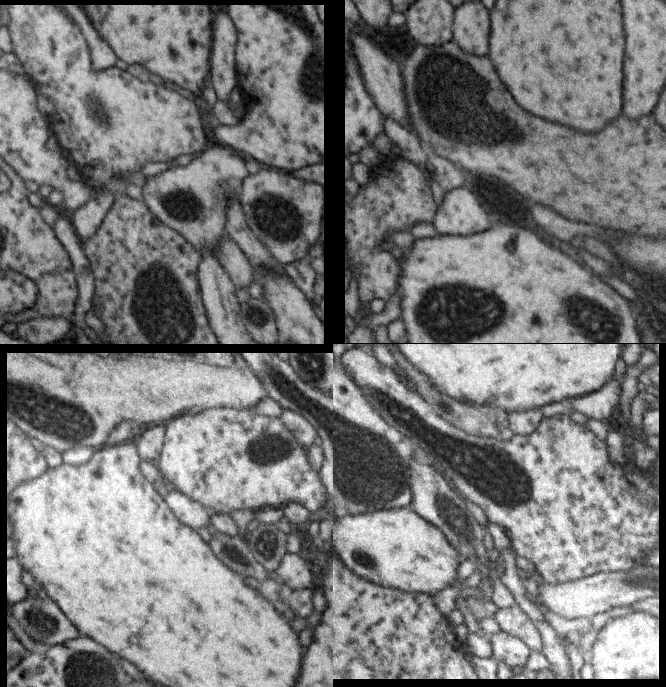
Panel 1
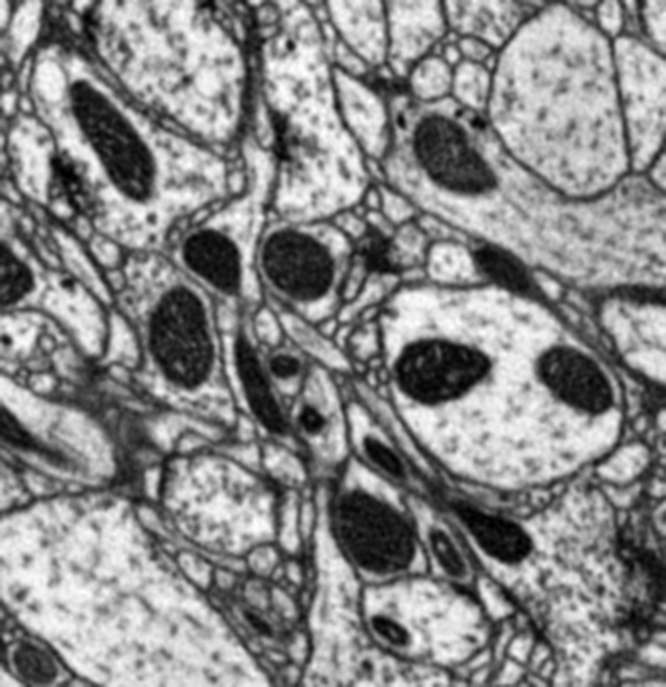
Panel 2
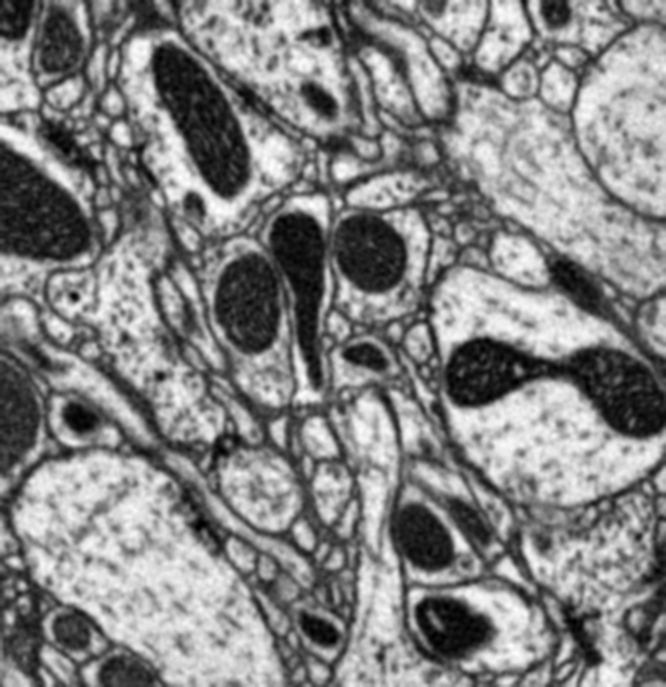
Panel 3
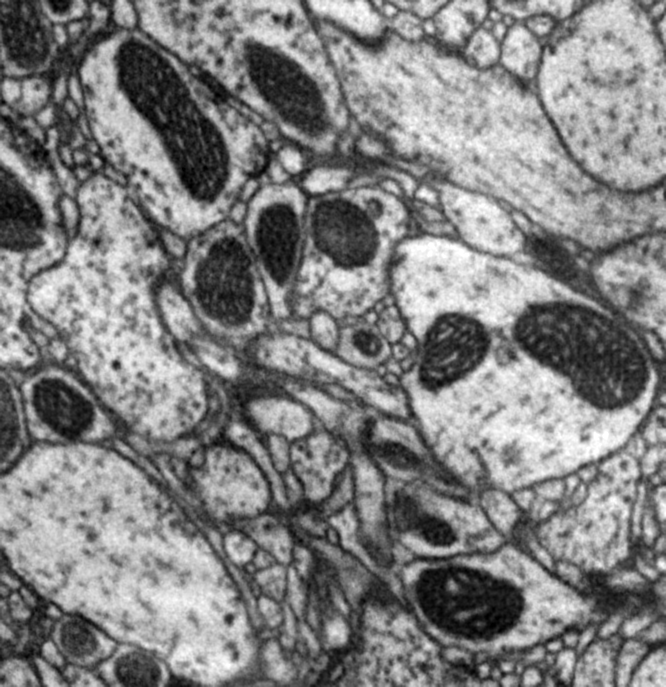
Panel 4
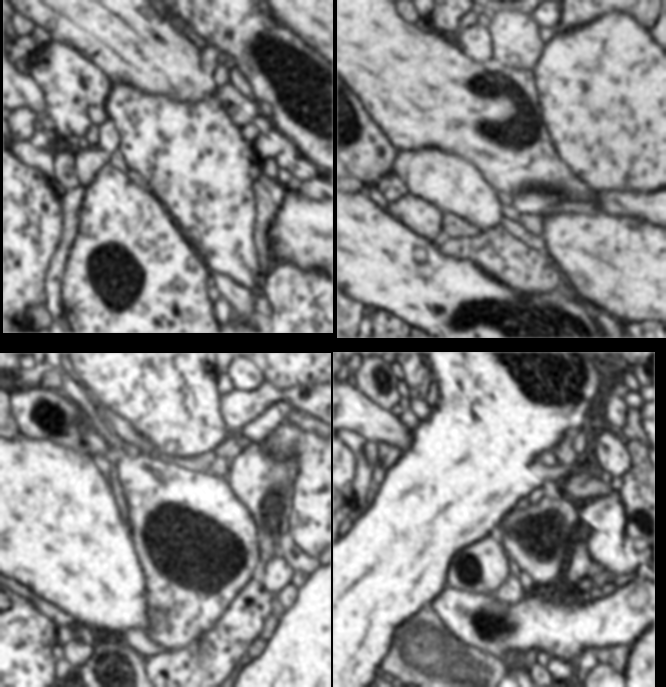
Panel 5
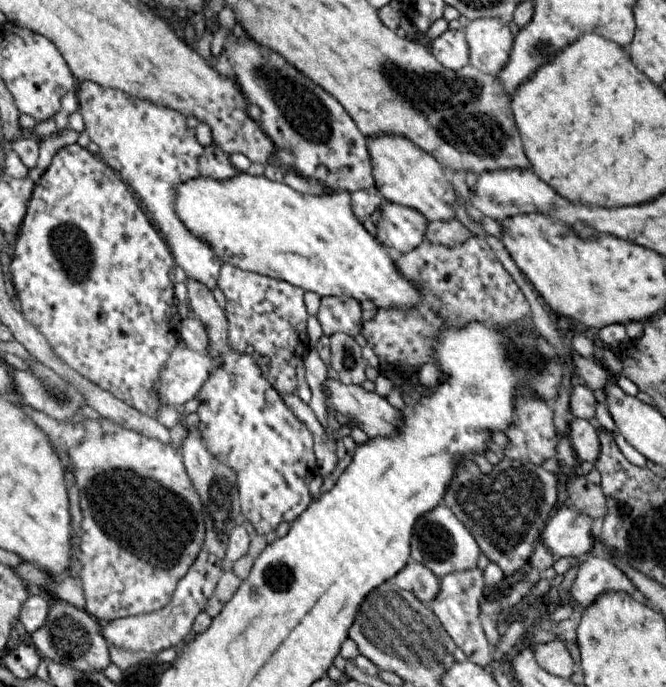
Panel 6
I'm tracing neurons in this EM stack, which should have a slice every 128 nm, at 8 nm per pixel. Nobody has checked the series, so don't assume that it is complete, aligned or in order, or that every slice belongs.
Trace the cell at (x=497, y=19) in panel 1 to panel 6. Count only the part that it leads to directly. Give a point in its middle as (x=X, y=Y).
(x=590, y=106)

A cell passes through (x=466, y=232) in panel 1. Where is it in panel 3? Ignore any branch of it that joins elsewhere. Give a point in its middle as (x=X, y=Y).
(x=514, y=257)

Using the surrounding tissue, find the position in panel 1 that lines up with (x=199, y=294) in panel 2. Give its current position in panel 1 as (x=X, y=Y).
(x=184, y=248)

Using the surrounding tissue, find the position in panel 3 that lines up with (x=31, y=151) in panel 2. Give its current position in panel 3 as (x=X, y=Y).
(x=113, y=113)

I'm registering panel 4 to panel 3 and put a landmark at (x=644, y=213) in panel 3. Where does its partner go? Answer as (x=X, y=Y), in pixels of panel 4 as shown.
(x=613, y=174)

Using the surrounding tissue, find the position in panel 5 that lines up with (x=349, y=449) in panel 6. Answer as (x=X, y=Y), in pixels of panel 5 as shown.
(x=389, y=480)

